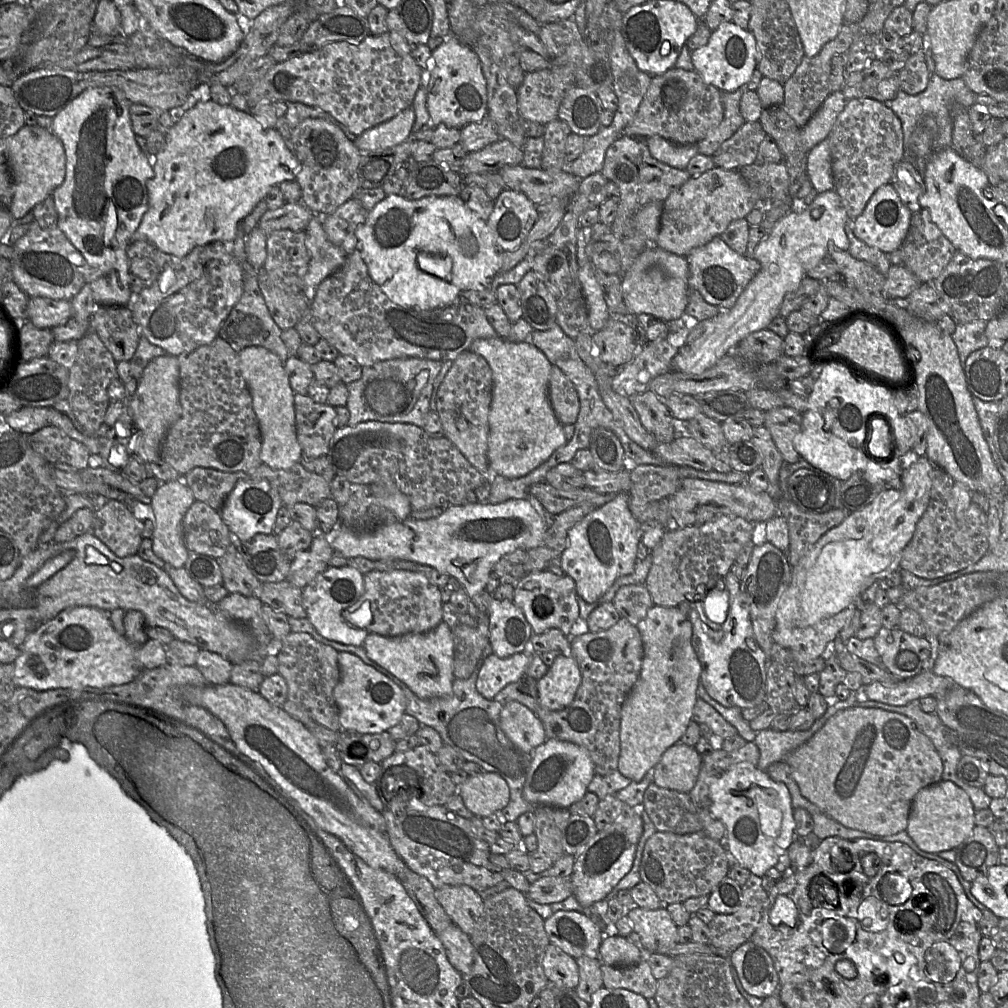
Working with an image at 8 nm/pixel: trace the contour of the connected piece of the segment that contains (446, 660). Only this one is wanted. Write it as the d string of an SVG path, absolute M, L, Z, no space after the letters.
M443 621L427 633L380 636L369 633L362 648L367 656L403 681L421 699L448 696L455 680L453 675L454 639L451 628Z

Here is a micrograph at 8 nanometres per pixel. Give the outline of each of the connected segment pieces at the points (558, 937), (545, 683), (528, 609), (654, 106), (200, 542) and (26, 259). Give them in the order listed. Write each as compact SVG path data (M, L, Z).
M556 911L544 920L550 943L574 959L599 957L604 937L601 925L585 911Z
M560 655L549 667L545 676L538 680L539 701L543 708L558 711L568 707L575 699L582 682L580 667L571 655Z
M546 570L528 573L518 580L512 601L522 610L533 634L558 628L568 636L571 627L580 618L576 585L566 574L555 575Z
M672 68L662 75L652 76L635 118L622 135L633 138L660 136L680 145L697 144L719 125L723 116L719 89L707 84L695 70Z
M197 500L183 518L183 535L188 550L215 559L222 557L231 544L231 531L220 511Z
M32 221L28 232L12 246L14 253L10 260L13 281L29 297L46 297L70 301L86 284L79 271L83 257L73 246L64 232L54 226L42 228Z

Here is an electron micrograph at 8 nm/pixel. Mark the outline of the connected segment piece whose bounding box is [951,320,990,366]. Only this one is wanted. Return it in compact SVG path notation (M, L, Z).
M975 320L967 323L958 323L955 332L951 335L963 366L972 352L990 345L990 339L985 333L987 322Z

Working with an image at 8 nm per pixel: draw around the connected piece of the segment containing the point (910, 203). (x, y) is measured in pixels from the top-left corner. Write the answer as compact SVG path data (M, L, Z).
M904 159L898 162L893 170L890 184L912 213L922 210L919 199L925 192L923 174L911 163Z

